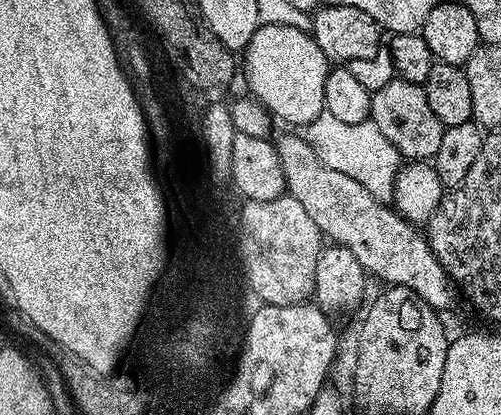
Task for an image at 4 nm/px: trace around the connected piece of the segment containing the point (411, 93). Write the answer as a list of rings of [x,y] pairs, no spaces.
[[[394,77],[393,82],[385,82],[371,93],[371,112],[369,121],[373,122],[398,150],[405,160],[432,160],[439,152],[446,126],[435,116],[431,104],[427,104],[427,92],[424,86],[416,86],[407,80]]]

